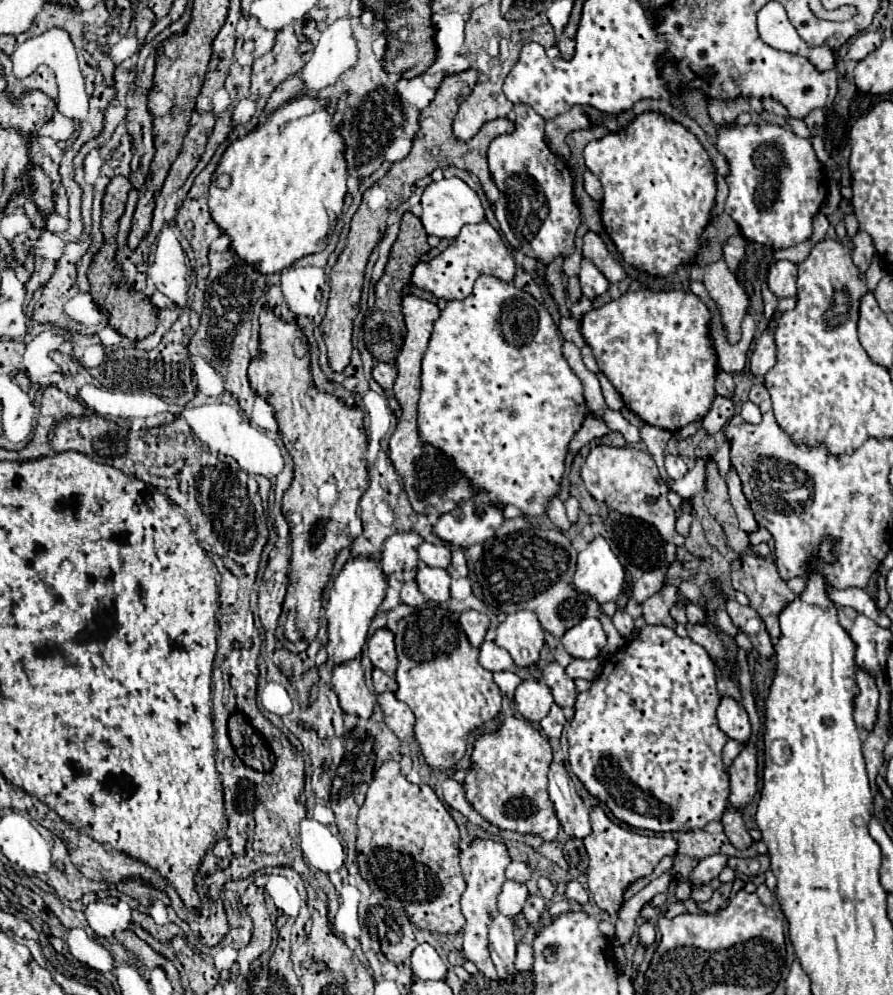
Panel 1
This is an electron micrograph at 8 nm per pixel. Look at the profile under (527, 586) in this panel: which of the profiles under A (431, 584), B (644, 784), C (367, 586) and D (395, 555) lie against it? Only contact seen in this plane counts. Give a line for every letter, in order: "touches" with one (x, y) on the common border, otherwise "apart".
A: apart
B: touches (617, 650)
C: apart
D: apart

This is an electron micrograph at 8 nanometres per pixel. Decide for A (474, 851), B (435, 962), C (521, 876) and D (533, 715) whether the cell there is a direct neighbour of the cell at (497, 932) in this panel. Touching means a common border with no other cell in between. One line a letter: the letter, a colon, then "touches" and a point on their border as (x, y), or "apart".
A: touches (489, 950)
B: apart
C: apart
D: apart

